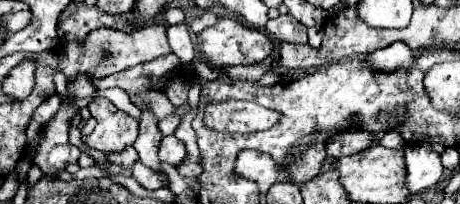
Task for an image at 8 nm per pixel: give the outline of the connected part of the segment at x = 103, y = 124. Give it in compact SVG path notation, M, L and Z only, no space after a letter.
M93 97L89 105L91 115L97 119L97 127L83 141L103 153L123 151L137 139L137 119L119 111L111 101Z

